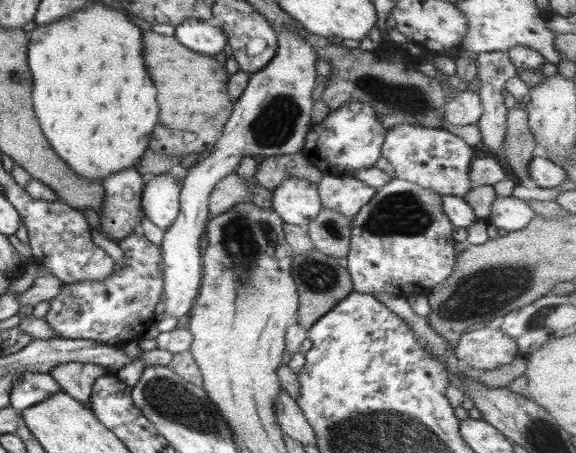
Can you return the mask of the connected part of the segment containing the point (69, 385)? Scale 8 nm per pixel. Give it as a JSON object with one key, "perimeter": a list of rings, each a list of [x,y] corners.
{"perimeter":[[[61,363],[55,365],[48,372],[51,378],[59,384],[59,389],[71,399],[79,401],[83,407],[89,408],[89,395],[95,379],[105,376],[105,371],[112,371],[109,367],[99,366],[94,363],[75,364]]]}

